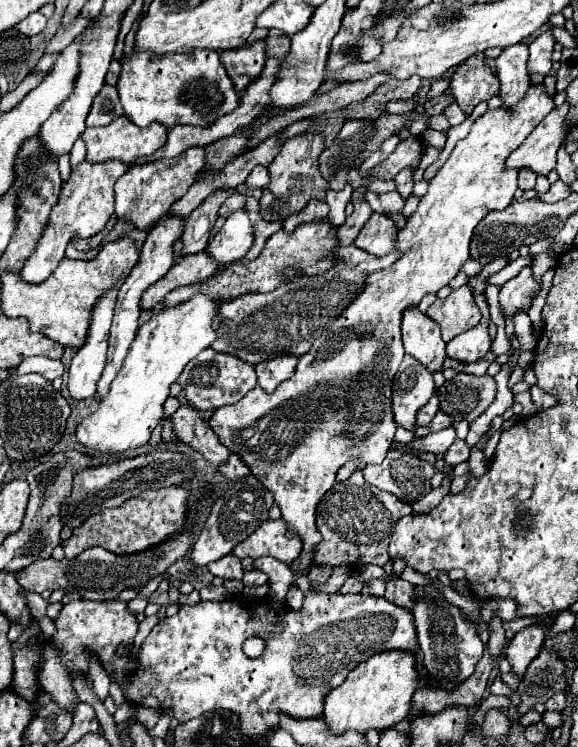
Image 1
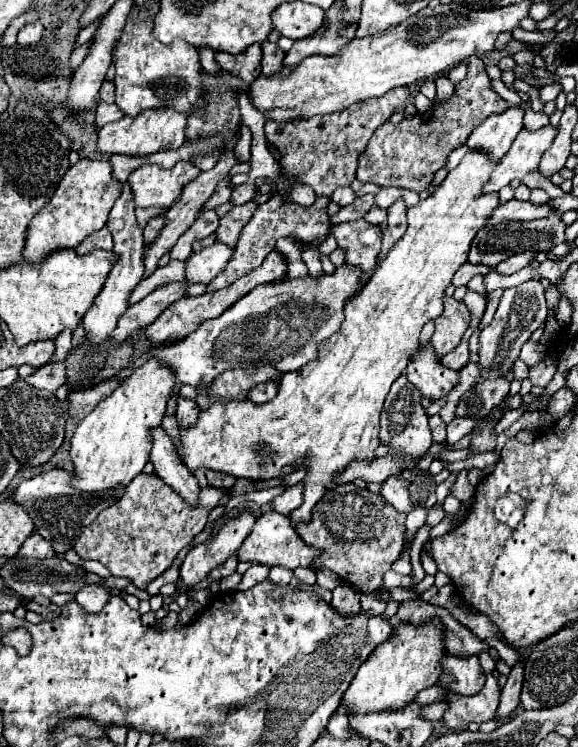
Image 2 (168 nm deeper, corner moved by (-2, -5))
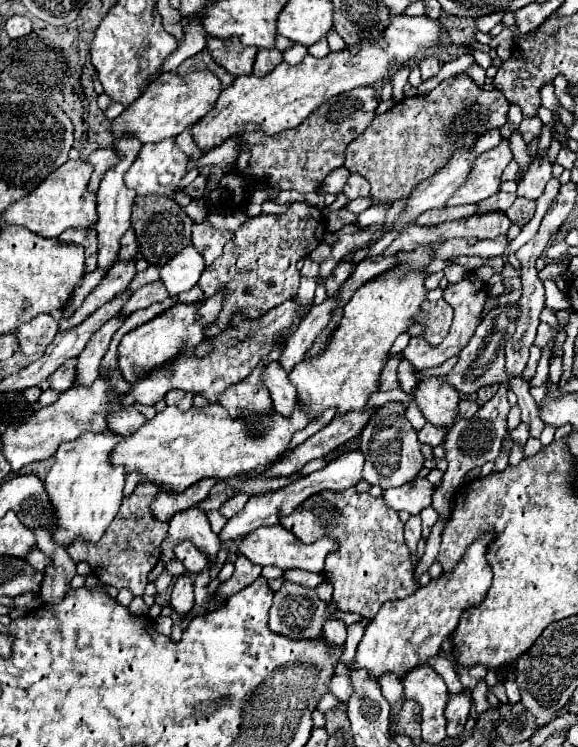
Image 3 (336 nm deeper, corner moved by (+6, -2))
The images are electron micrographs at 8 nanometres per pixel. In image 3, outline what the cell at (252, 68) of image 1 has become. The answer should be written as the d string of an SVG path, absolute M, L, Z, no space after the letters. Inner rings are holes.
M207 37L207 49L211 51L213 59L235 77L249 75L257 55L257 47L243 47L237 39L221 41L215 37Z

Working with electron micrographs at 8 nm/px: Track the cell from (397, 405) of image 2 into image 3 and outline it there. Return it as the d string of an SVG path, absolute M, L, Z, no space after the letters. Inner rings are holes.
M397 401L385 403L379 411L371 417L367 427L361 433L359 451L365 457L363 479L371 485L379 485L381 489L399 487L403 483L411 483L417 479L419 471L423 469L425 457L421 455L421 443L417 439L417 431L405 417L405 407Z

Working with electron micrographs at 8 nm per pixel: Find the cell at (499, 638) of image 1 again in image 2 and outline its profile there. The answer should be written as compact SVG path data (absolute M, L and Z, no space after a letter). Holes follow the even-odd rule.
M489 672L487 682L479 694L475 694L471 698L465 698L465 696L451 698L451 702L449 702L451 706L443 716L447 728L459 730L459 728L467 726L469 722L483 724L487 720L493 720L495 710L499 708L499 696L501 696L501 688L497 684L497 676L495 676L495 672Z

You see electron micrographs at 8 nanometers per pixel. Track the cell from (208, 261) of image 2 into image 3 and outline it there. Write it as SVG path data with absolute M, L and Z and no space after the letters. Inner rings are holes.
M185 247L175 259L161 267L161 281L171 297L177 297L183 291L189 291L201 277L205 265L203 257L195 251L195 247Z

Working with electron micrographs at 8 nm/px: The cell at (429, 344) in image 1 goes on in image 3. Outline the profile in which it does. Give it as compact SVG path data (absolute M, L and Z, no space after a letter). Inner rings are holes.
M439 377L419 381L415 389L415 403L427 423L437 427L451 427L459 417L459 395L445 379Z

